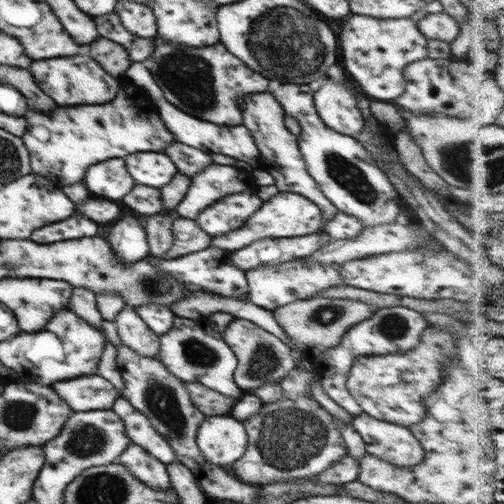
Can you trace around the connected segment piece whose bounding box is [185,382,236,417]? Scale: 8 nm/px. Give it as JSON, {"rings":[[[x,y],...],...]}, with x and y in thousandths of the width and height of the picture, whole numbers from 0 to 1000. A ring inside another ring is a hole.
{"rings":[[[371,760],[367,768],[385,808],[413,827],[458,817],[468,798],[466,792],[437,784],[437,780],[421,776],[397,760]]]}

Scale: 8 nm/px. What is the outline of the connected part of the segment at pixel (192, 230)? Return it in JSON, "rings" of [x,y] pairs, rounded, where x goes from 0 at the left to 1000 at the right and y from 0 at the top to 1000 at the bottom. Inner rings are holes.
{"rings":[[[347,429],[349,437],[341,438],[341,460],[345,476],[341,488],[319,512],[341,516],[359,508],[397,500],[417,488],[417,468],[411,460],[401,460],[397,448],[385,437]]]}

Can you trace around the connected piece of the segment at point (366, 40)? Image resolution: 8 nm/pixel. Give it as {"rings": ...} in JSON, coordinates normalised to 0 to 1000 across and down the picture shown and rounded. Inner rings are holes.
{"rings":[[[698,32],[675,60],[679,119],[704,171],[732,194],[770,200],[790,194],[804,177],[802,137],[825,119],[849,117],[847,77],[812,34],[746,38],[734,32]]]}

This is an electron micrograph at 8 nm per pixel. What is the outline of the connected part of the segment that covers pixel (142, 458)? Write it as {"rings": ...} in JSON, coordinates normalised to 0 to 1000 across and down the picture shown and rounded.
{"rings":[[[272,881],[254,883],[232,917],[246,923],[278,956],[298,968],[321,968],[321,972],[337,968],[331,925],[306,911]]]}

